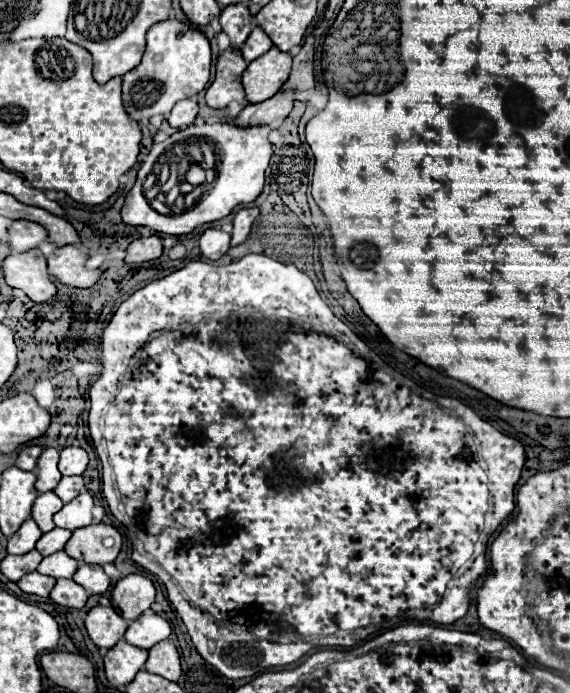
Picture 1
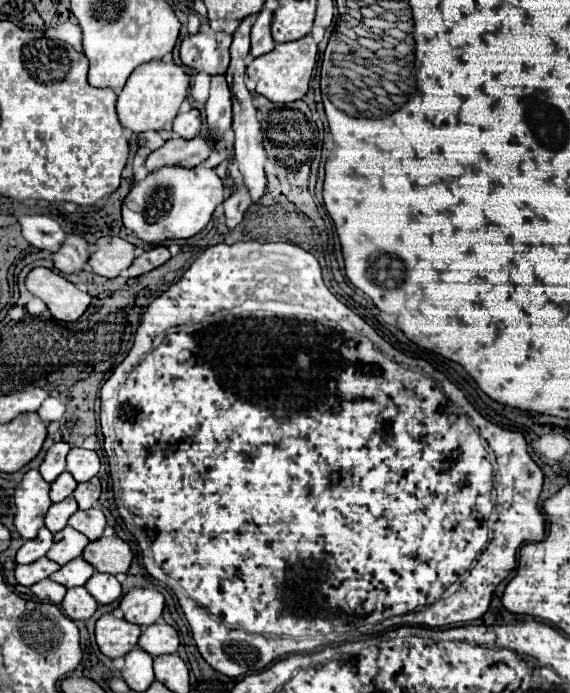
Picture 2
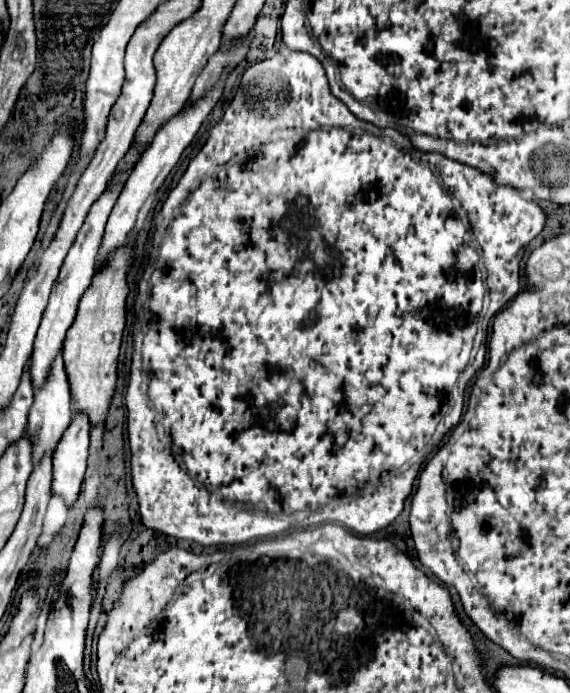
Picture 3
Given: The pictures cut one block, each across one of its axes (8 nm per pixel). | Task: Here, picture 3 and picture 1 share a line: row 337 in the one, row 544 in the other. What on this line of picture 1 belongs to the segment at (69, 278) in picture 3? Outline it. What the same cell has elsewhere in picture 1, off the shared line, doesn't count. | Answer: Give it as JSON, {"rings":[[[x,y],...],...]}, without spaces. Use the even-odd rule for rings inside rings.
{"rings":[[[54,528],[52,532],[42,534],[42,538],[36,542],[36,550],[38,550],[42,556],[50,556],[52,552],[60,552],[60,550],[64,548],[64,544],[68,542],[70,536],[72,536],[70,530]]]}

